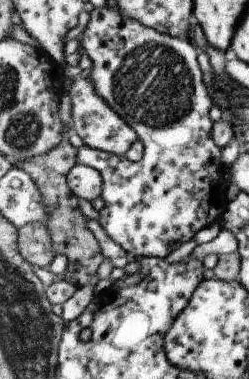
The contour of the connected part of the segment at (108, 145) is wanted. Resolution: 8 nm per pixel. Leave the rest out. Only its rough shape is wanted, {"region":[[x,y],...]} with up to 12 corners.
{"region":[[91,77],[69,89],[83,143],[125,156],[139,135],[96,91]]}

